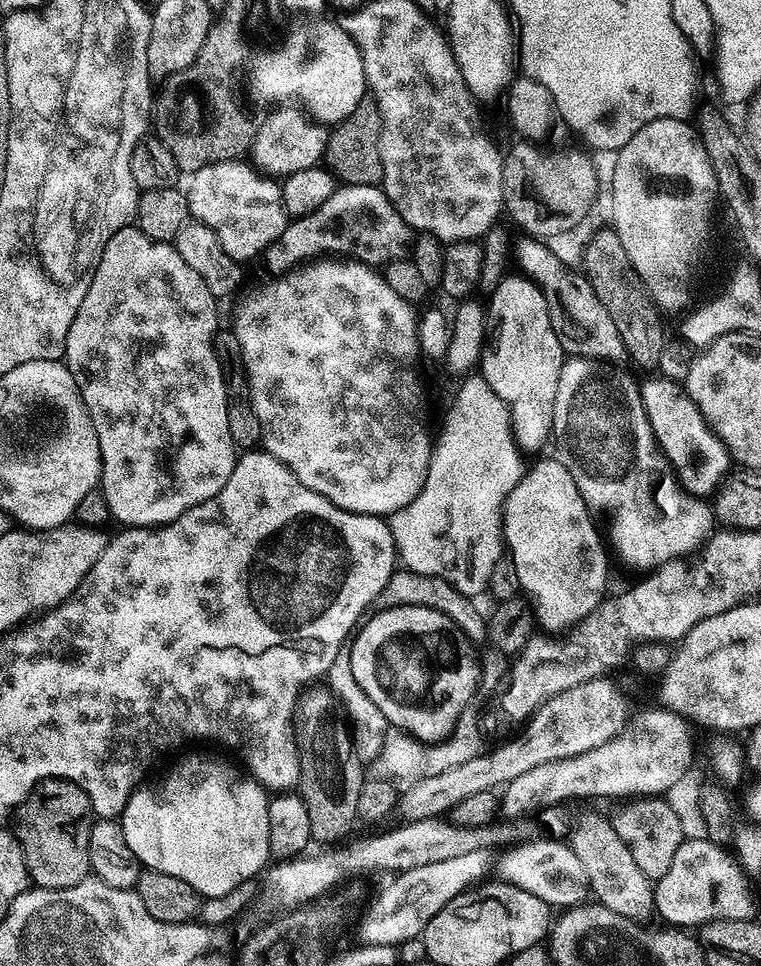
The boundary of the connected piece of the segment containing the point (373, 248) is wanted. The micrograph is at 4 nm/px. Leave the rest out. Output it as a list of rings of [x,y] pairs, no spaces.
[[[345,184],[343,186],[337,187],[334,194],[330,194],[330,198],[326,198],[326,202],[322,202],[322,206],[318,206],[318,210],[314,210],[310,214],[305,216],[298,216],[289,219],[286,230],[282,230],[282,234],[278,234],[278,238],[267,248],[262,254],[262,260],[268,263],[268,268],[272,271],[272,274],[283,274],[290,269],[302,264],[303,262],[311,261],[313,258],[323,257],[325,254],[339,254],[344,258],[351,258],[360,261],[362,264],[367,264],[369,266],[384,266],[393,260],[403,260],[409,255],[410,249],[413,247],[414,243],[414,230],[411,228],[407,222],[402,218],[402,214],[398,214],[398,210],[394,210],[394,206],[390,202],[390,198],[384,193],[383,187],[374,185],[350,185]]]

